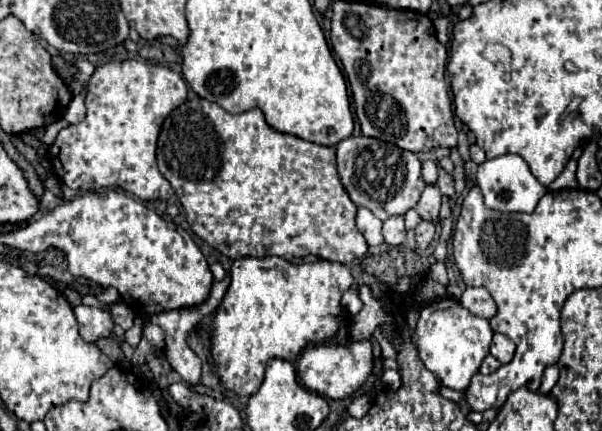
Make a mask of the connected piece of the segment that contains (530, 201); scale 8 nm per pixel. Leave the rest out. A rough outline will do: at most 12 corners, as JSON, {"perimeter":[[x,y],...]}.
{"perimeter":[[519,155],[477,169],[485,205],[531,213],[545,195]]}

